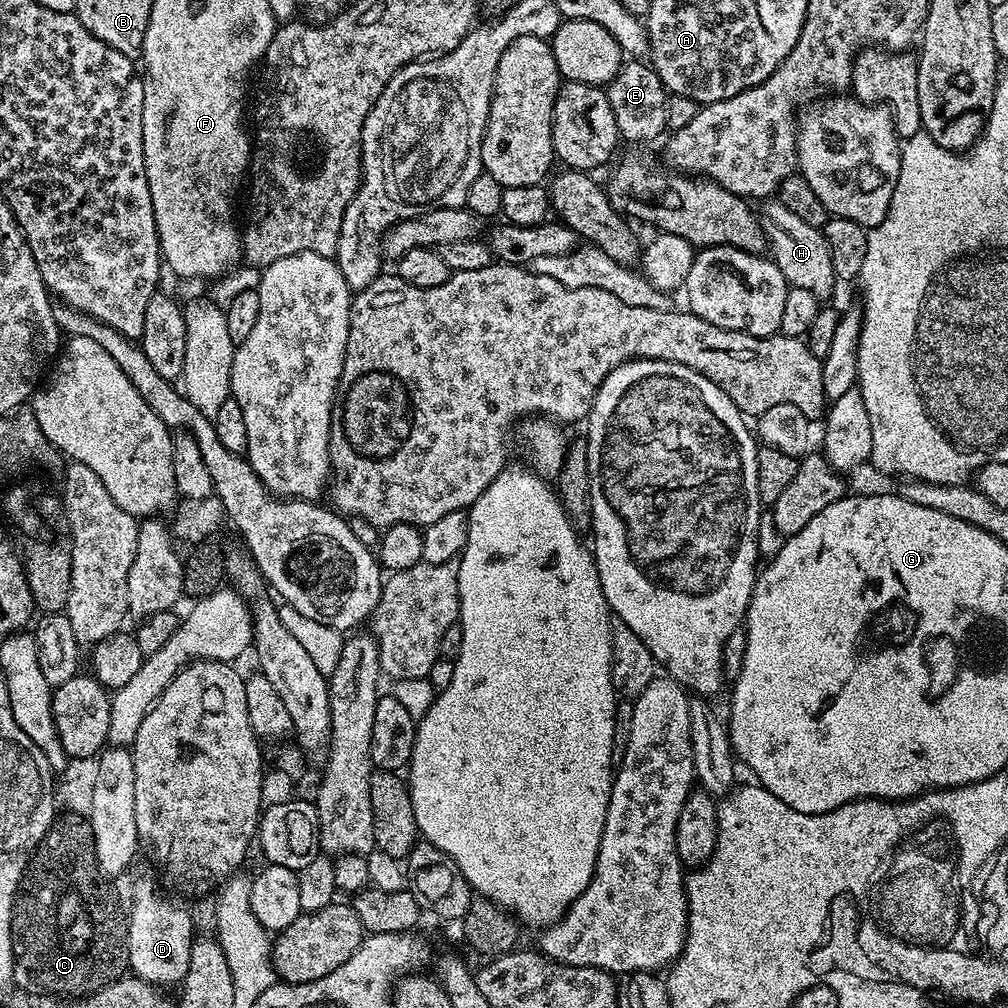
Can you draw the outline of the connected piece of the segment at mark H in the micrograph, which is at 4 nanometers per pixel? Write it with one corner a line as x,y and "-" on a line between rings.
778,200
767,201
763,210
760,210
758,219
763,227
764,236
767,237
770,249
771,259
775,260
778,270
782,270
782,274
786,278
786,282
793,288
801,288
802,290
810,290
810,294
821,298
827,298
832,292
832,287
838,284
836,275
834,274
834,262
830,262
829,244
824,238
821,229
807,225
798,214
782,206

